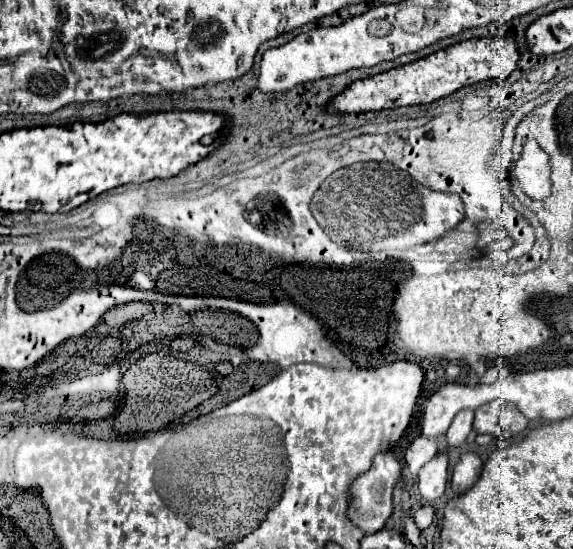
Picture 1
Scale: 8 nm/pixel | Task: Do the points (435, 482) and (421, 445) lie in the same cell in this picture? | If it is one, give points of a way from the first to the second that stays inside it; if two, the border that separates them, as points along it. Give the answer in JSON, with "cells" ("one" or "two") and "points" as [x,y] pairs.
{"cells":"two","points":[[415,480],[418,476],[418,473],[420,472],[420,469],[428,461],[430,461],[430,459],[433,459],[436,456],[436,453],[441,450]]}

